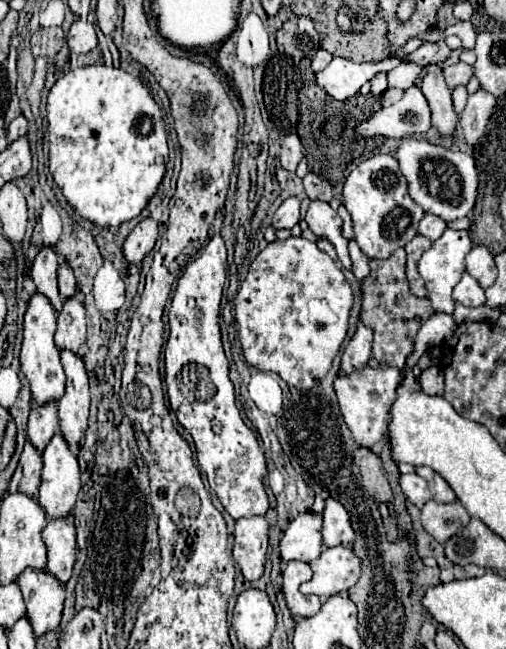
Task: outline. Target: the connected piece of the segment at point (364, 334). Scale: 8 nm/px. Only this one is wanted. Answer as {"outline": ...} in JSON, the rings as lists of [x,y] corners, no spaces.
{"outline":[[[359,321],[355,335],[349,339],[349,343],[341,355],[343,373],[353,373],[367,365],[367,361],[371,357],[371,341],[373,341],[373,331]]]}

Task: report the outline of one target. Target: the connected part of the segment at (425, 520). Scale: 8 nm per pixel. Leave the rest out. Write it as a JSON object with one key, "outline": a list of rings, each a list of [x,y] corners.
{"outline":[[[427,501],[421,509],[421,523],[423,529],[433,535],[437,541],[447,541],[451,535],[455,535],[459,529],[463,529],[469,523],[469,515],[461,501],[453,503],[437,503]]]}

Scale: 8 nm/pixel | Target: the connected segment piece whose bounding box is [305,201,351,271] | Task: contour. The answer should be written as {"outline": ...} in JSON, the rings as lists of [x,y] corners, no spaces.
{"outline":[[[311,201],[307,215],[305,215],[305,221],[315,235],[325,237],[335,245],[337,255],[339,255],[339,263],[343,265],[343,269],[349,271],[351,259],[349,259],[349,253],[347,253],[347,239],[341,237],[341,223],[343,221],[337,215],[337,211],[333,211],[331,205],[325,203],[325,201]]]}

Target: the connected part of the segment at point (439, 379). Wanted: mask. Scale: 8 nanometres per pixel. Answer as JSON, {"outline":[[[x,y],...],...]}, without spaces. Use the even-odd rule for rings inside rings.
{"outline":[[[431,365],[429,369],[425,369],[419,377],[419,383],[423,387],[425,393],[429,395],[441,395],[443,393],[443,385],[445,385],[445,377],[443,377],[443,371],[435,365]]]}

